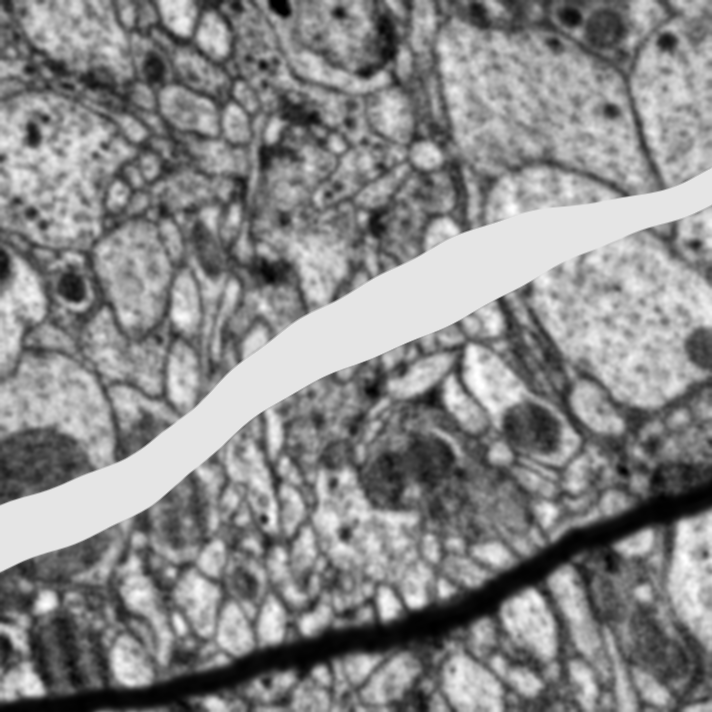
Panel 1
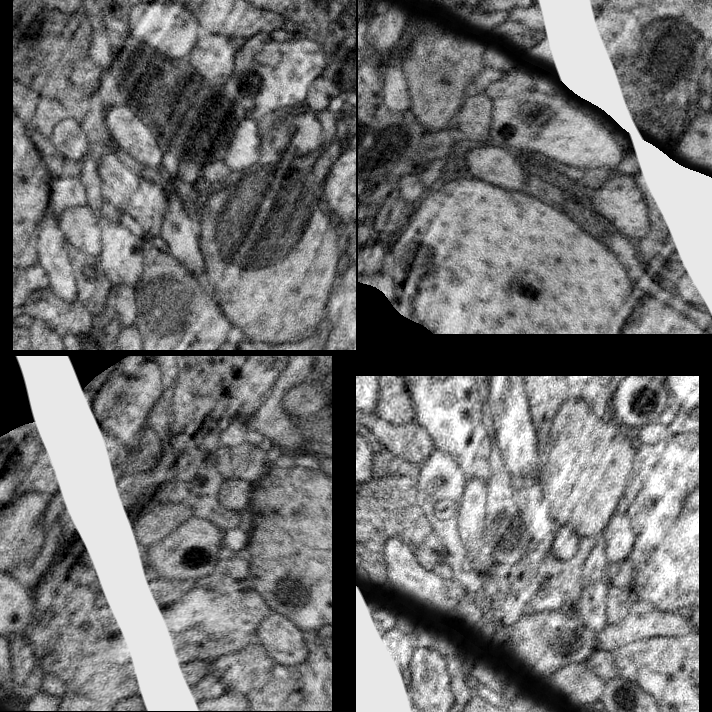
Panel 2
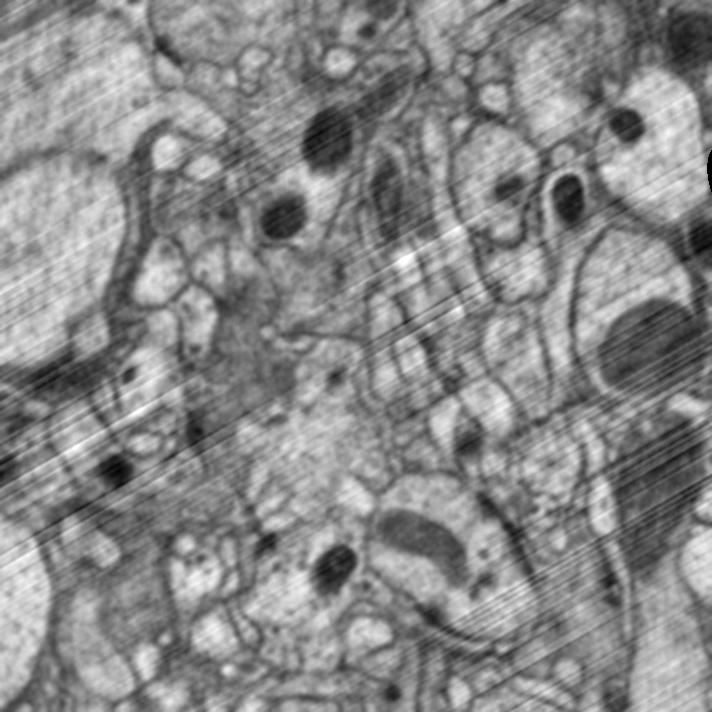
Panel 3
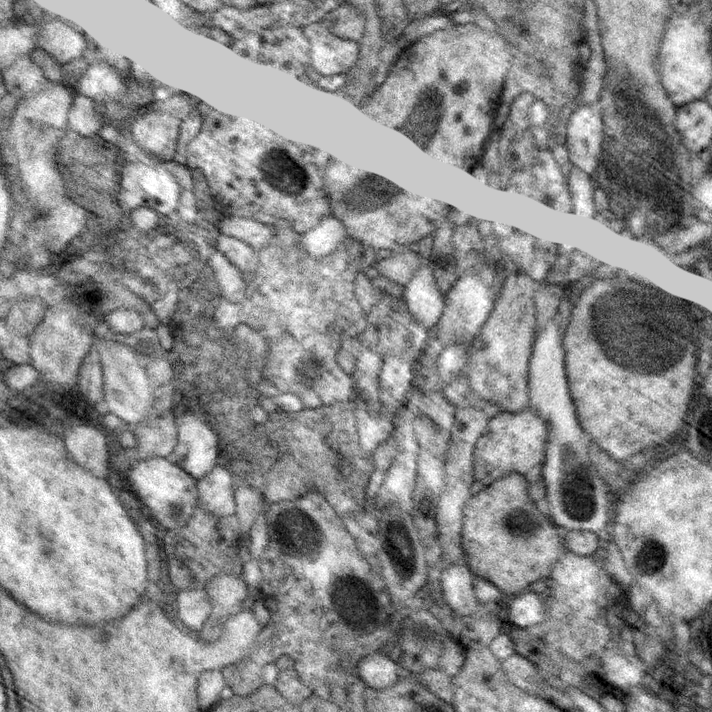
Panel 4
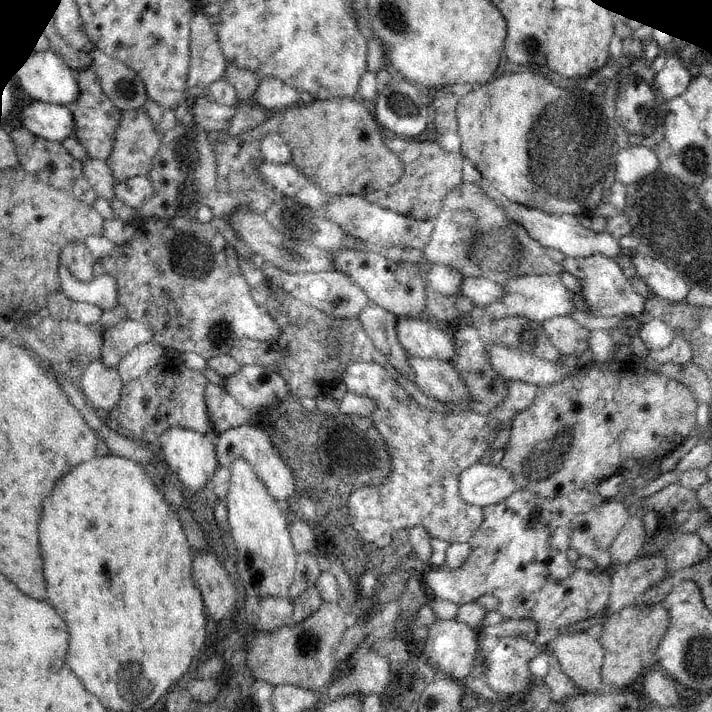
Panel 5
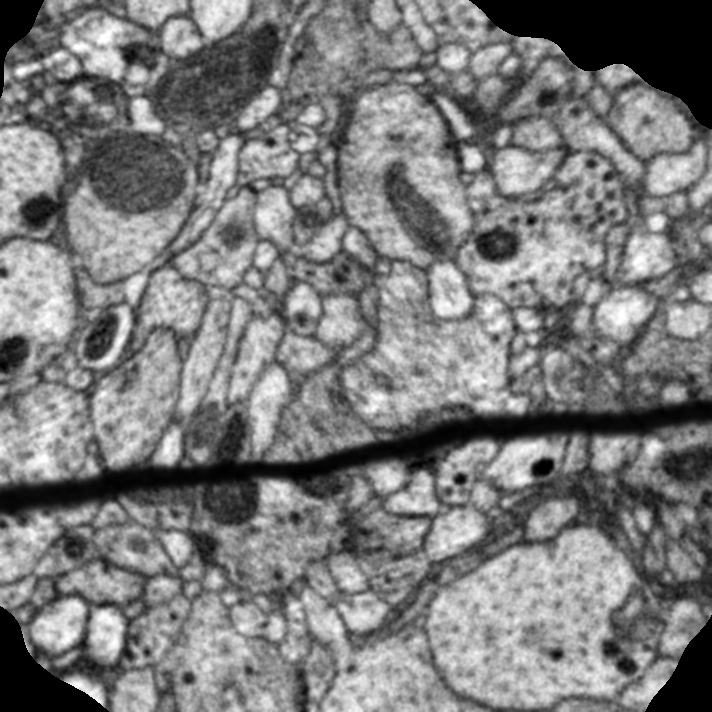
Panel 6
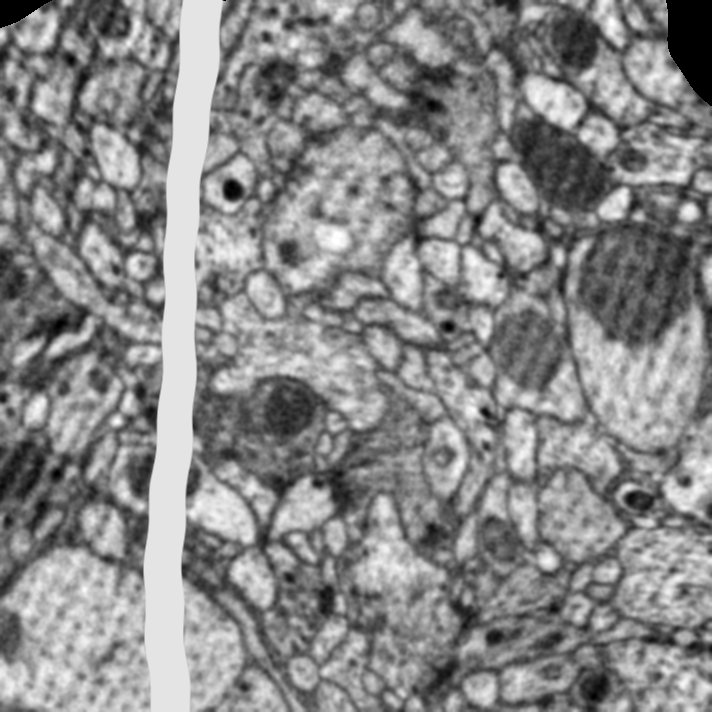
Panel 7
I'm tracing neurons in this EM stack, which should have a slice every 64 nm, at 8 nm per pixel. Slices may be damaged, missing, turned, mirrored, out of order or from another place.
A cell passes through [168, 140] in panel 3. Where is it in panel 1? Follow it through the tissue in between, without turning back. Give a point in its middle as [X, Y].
[425, 155]

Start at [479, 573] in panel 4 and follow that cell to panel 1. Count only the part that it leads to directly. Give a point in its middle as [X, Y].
[133, 268]

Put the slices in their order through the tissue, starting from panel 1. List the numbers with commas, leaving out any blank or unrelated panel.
1, 7, 2, 5, 6, 3, 4

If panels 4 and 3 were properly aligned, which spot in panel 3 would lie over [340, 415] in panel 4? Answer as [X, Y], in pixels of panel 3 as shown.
[350, 326]

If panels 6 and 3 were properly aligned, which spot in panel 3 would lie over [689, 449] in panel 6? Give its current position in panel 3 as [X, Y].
[13, 480]

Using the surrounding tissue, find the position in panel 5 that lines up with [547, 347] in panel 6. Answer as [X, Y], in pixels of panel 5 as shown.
[425, 569]

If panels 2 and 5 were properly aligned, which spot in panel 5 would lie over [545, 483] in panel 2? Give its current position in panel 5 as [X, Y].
[335, 188]

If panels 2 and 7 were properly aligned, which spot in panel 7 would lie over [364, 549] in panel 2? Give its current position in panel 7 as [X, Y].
[350, 508]

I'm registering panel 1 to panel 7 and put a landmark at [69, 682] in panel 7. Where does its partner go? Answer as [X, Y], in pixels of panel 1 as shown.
[641, 276]

